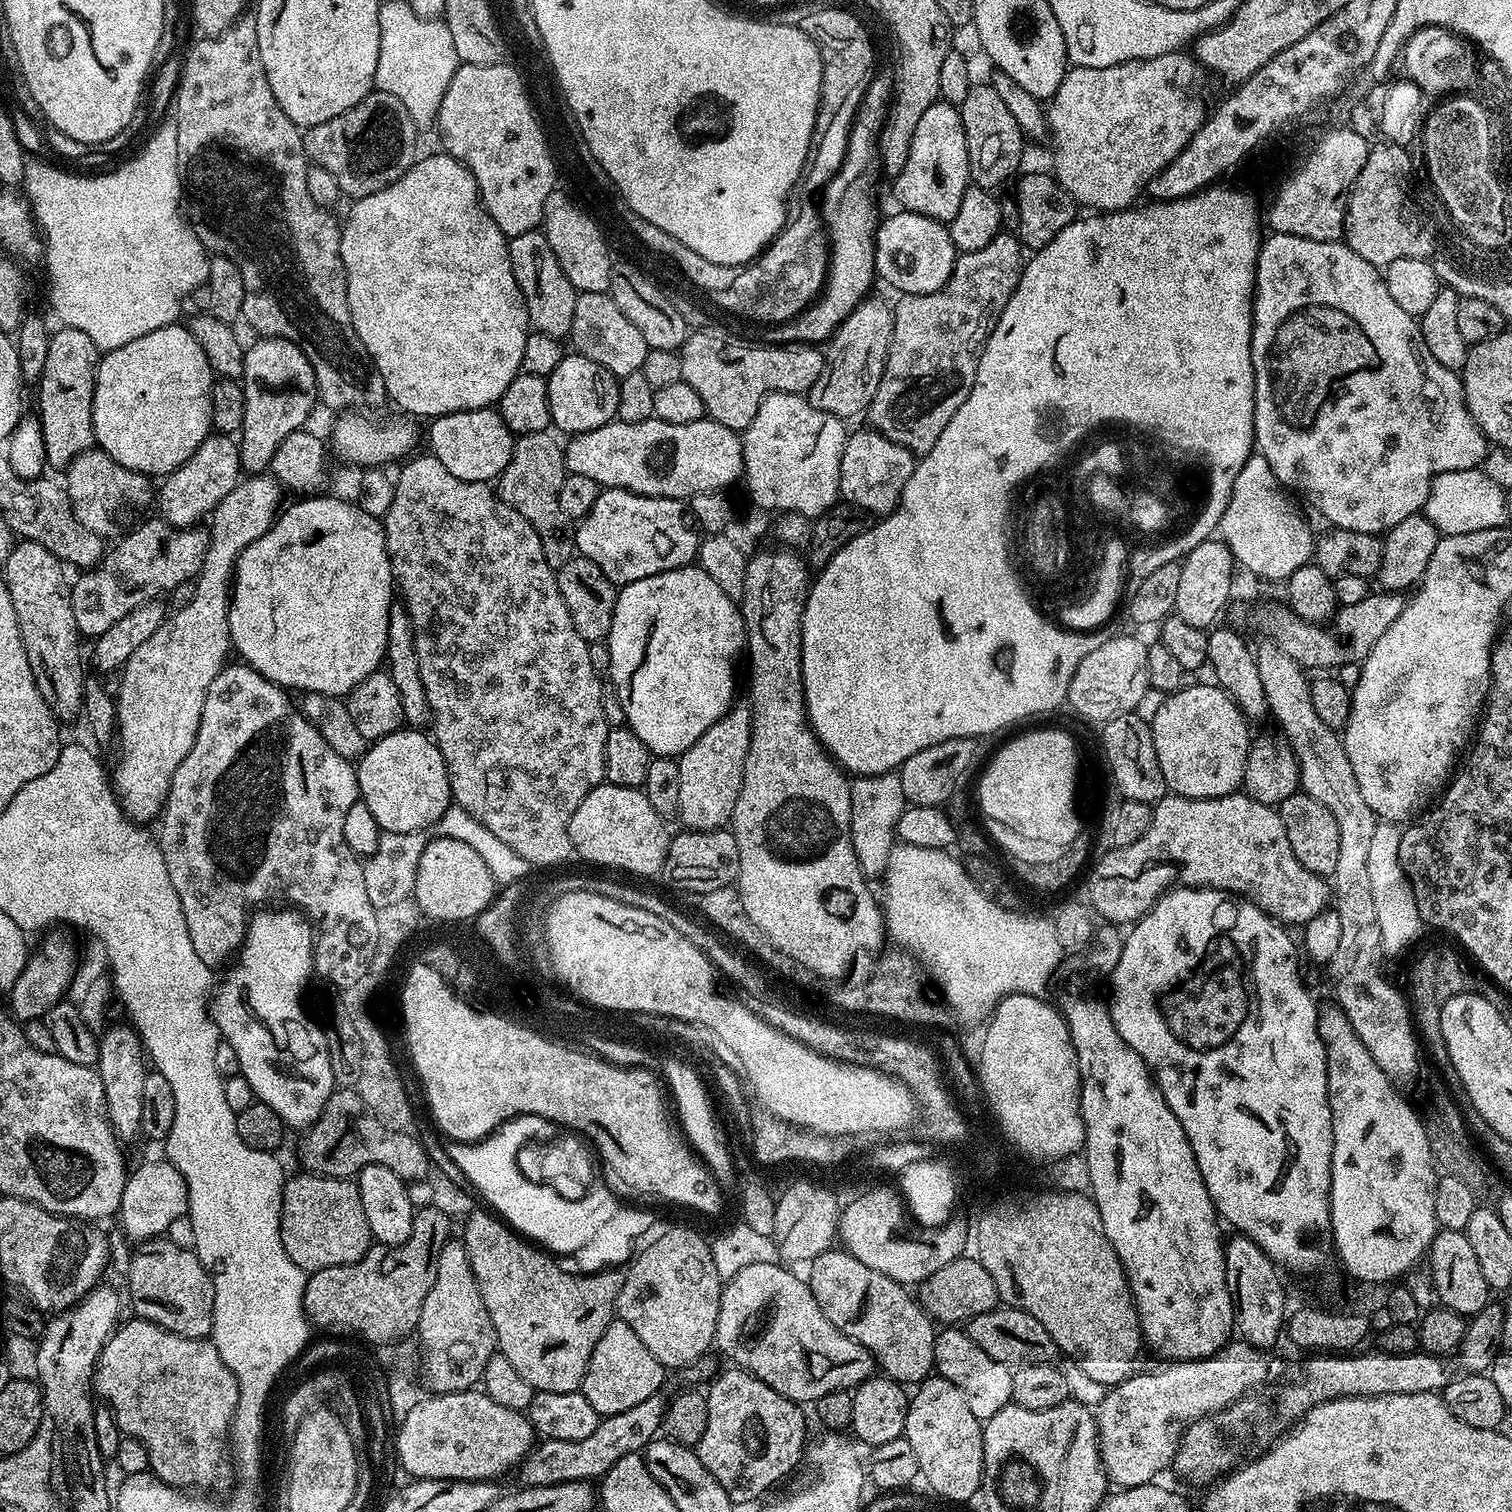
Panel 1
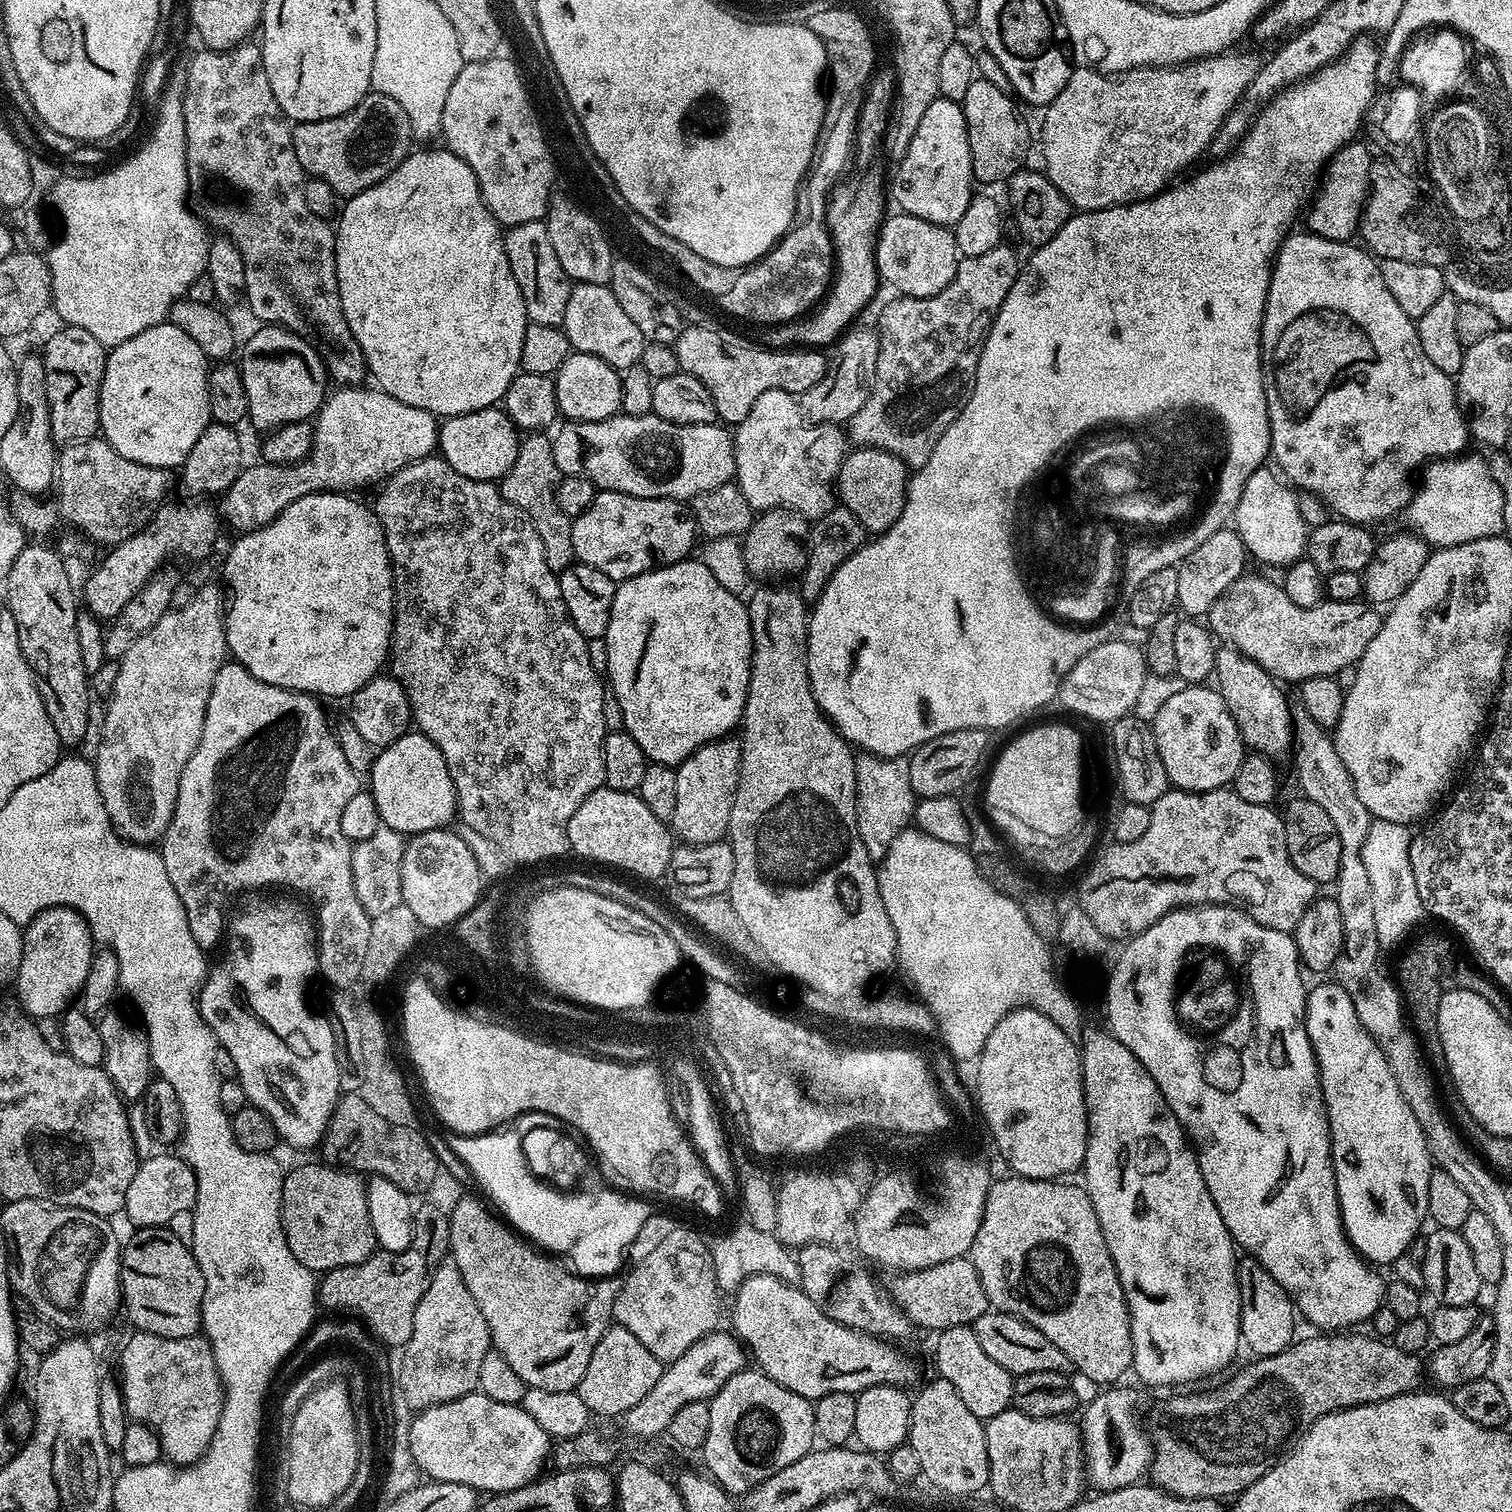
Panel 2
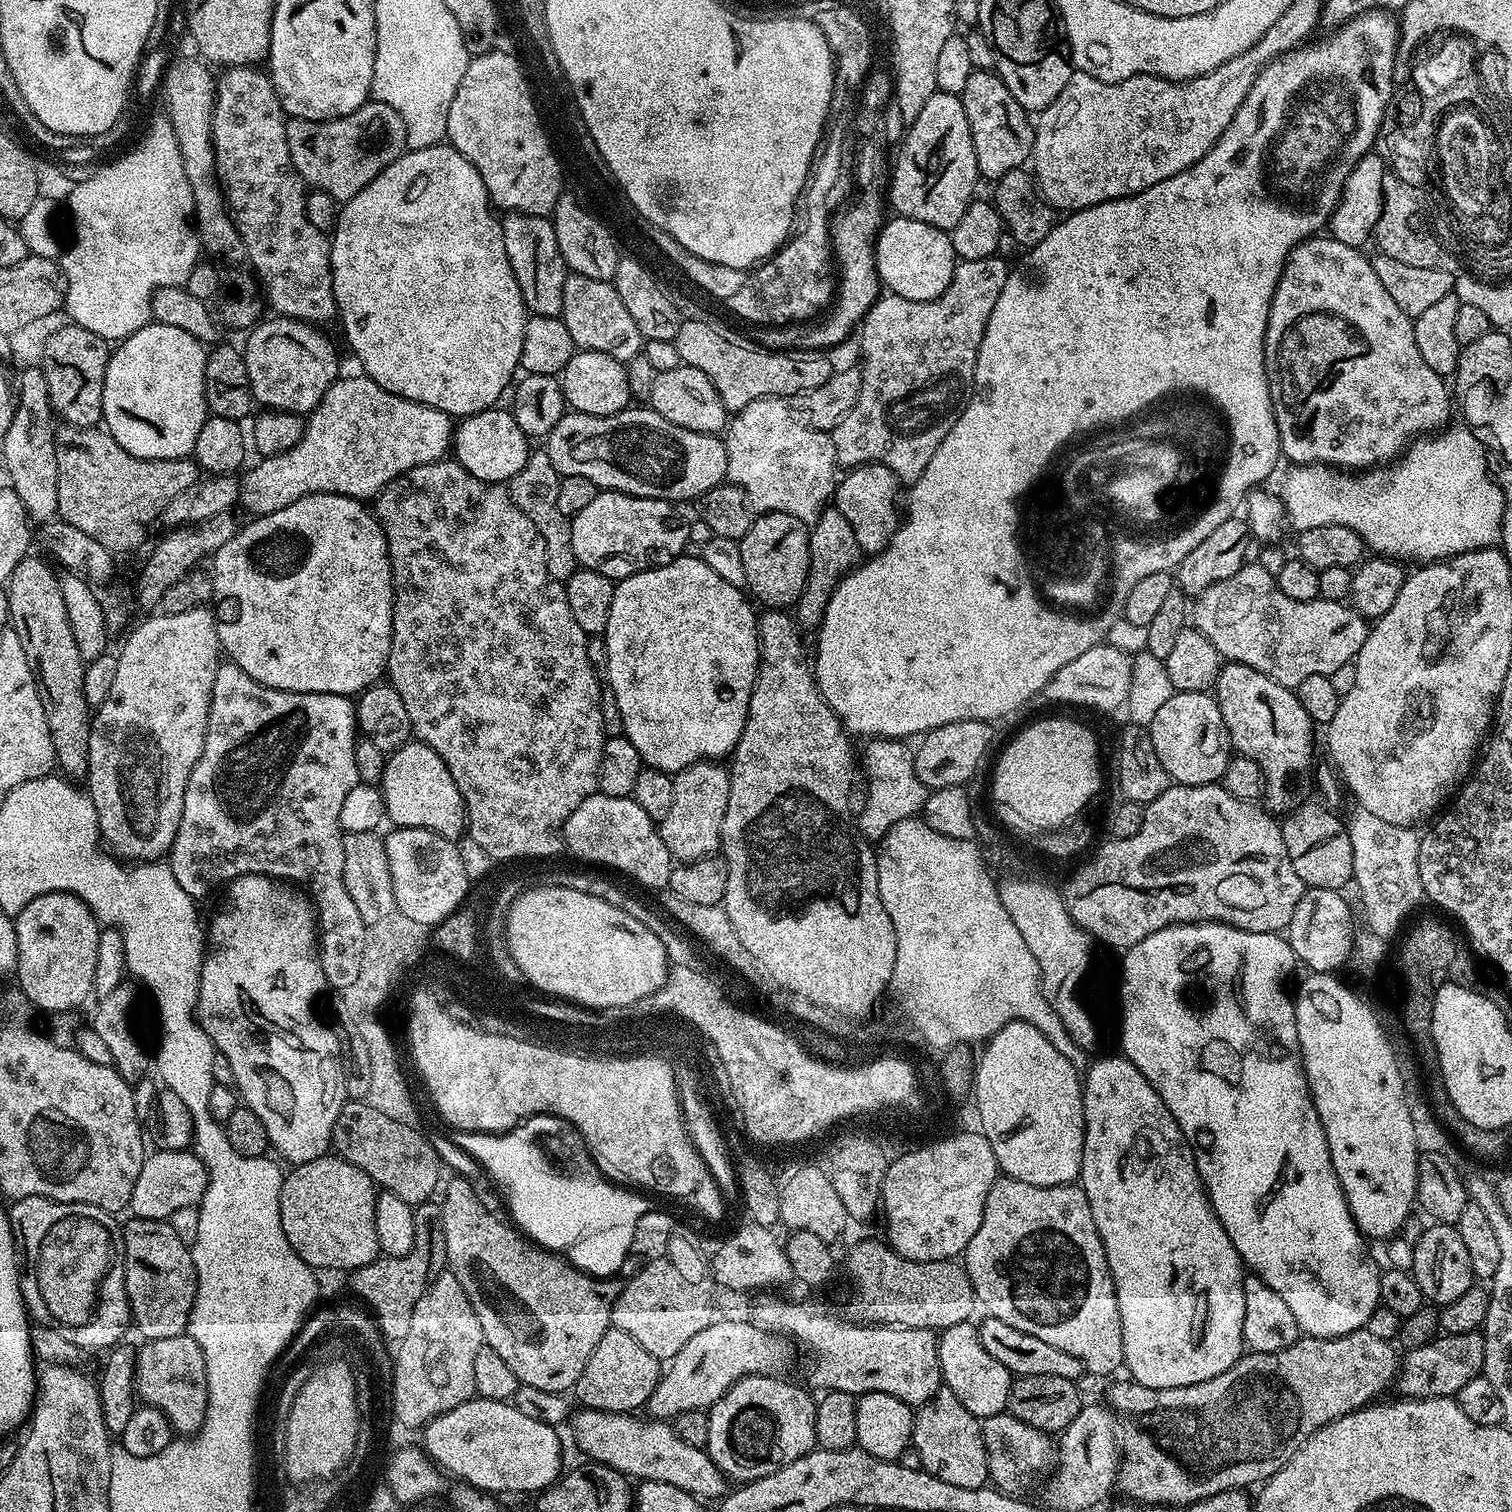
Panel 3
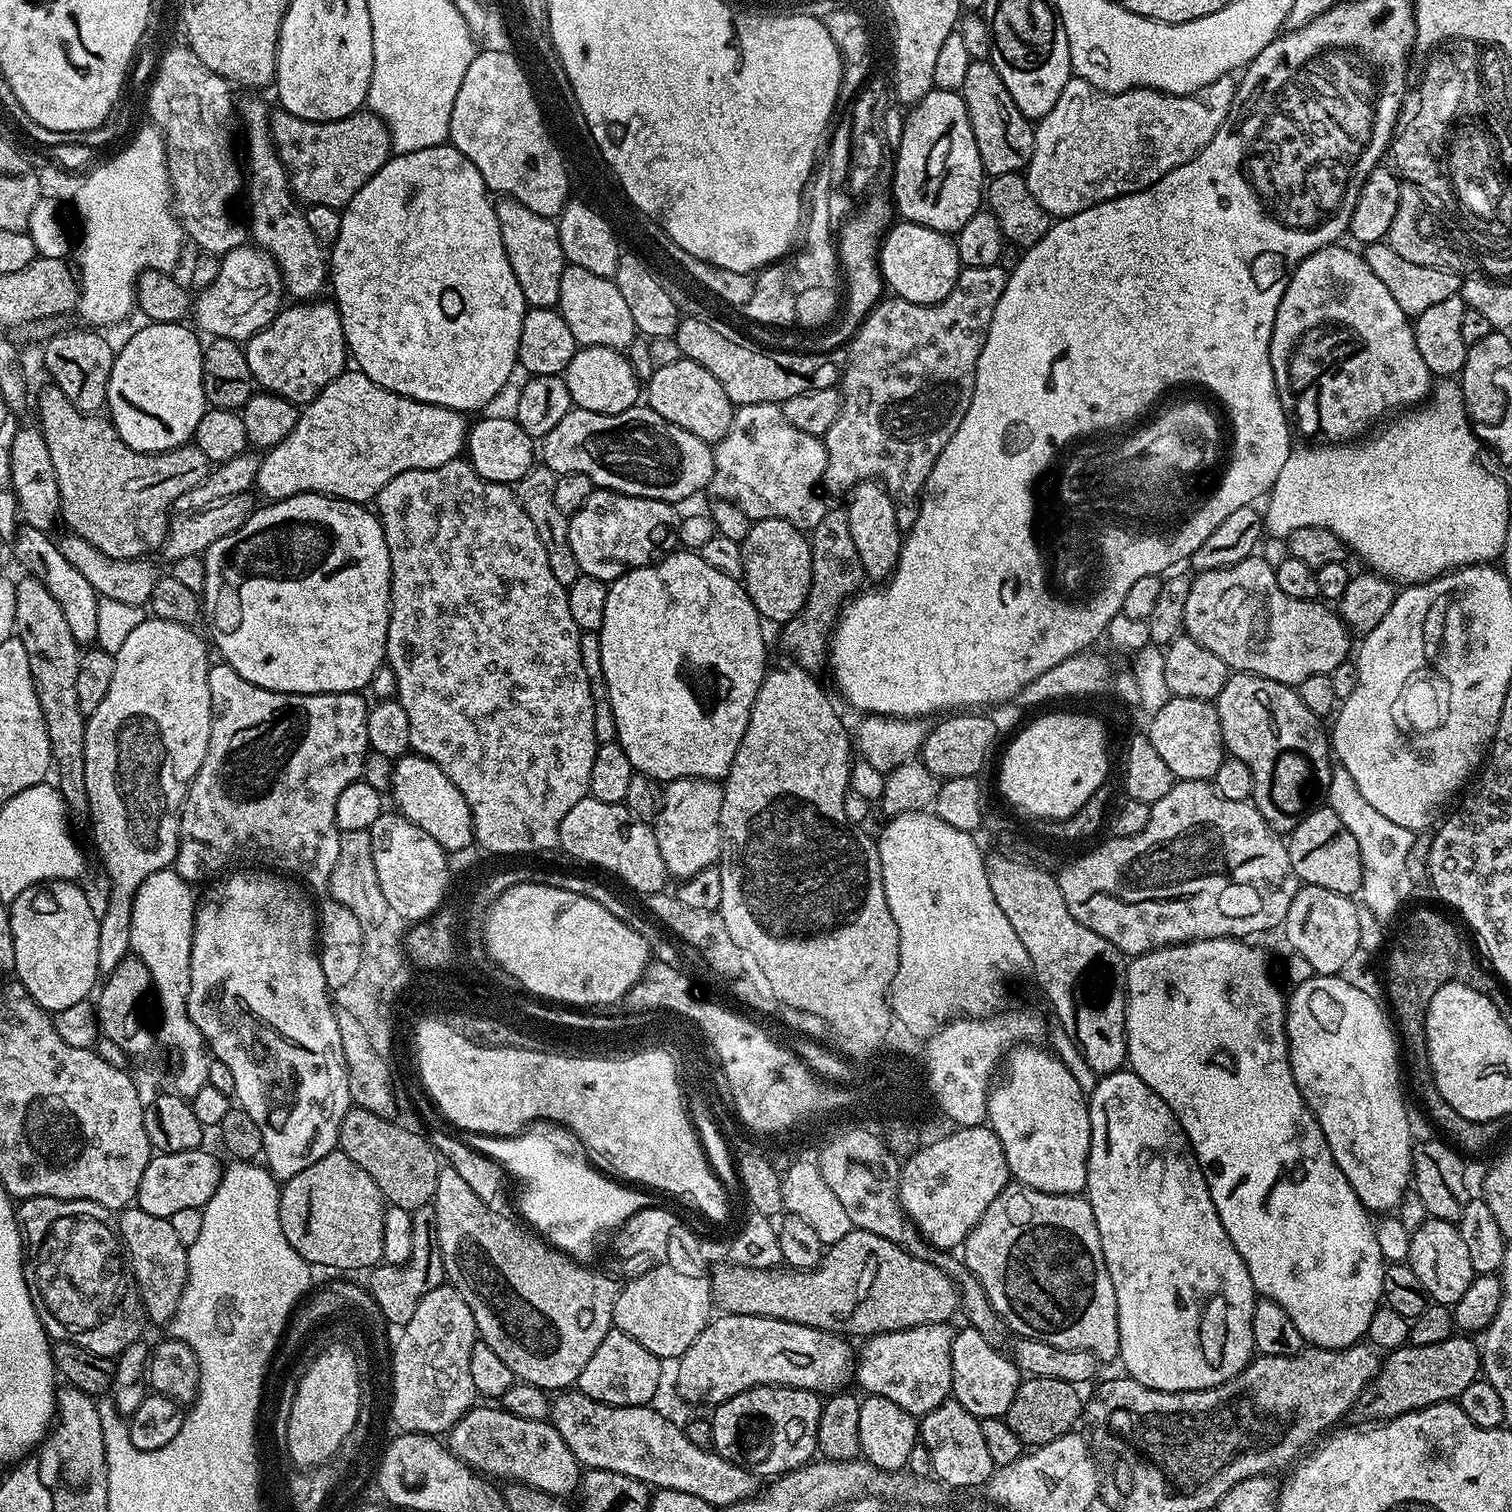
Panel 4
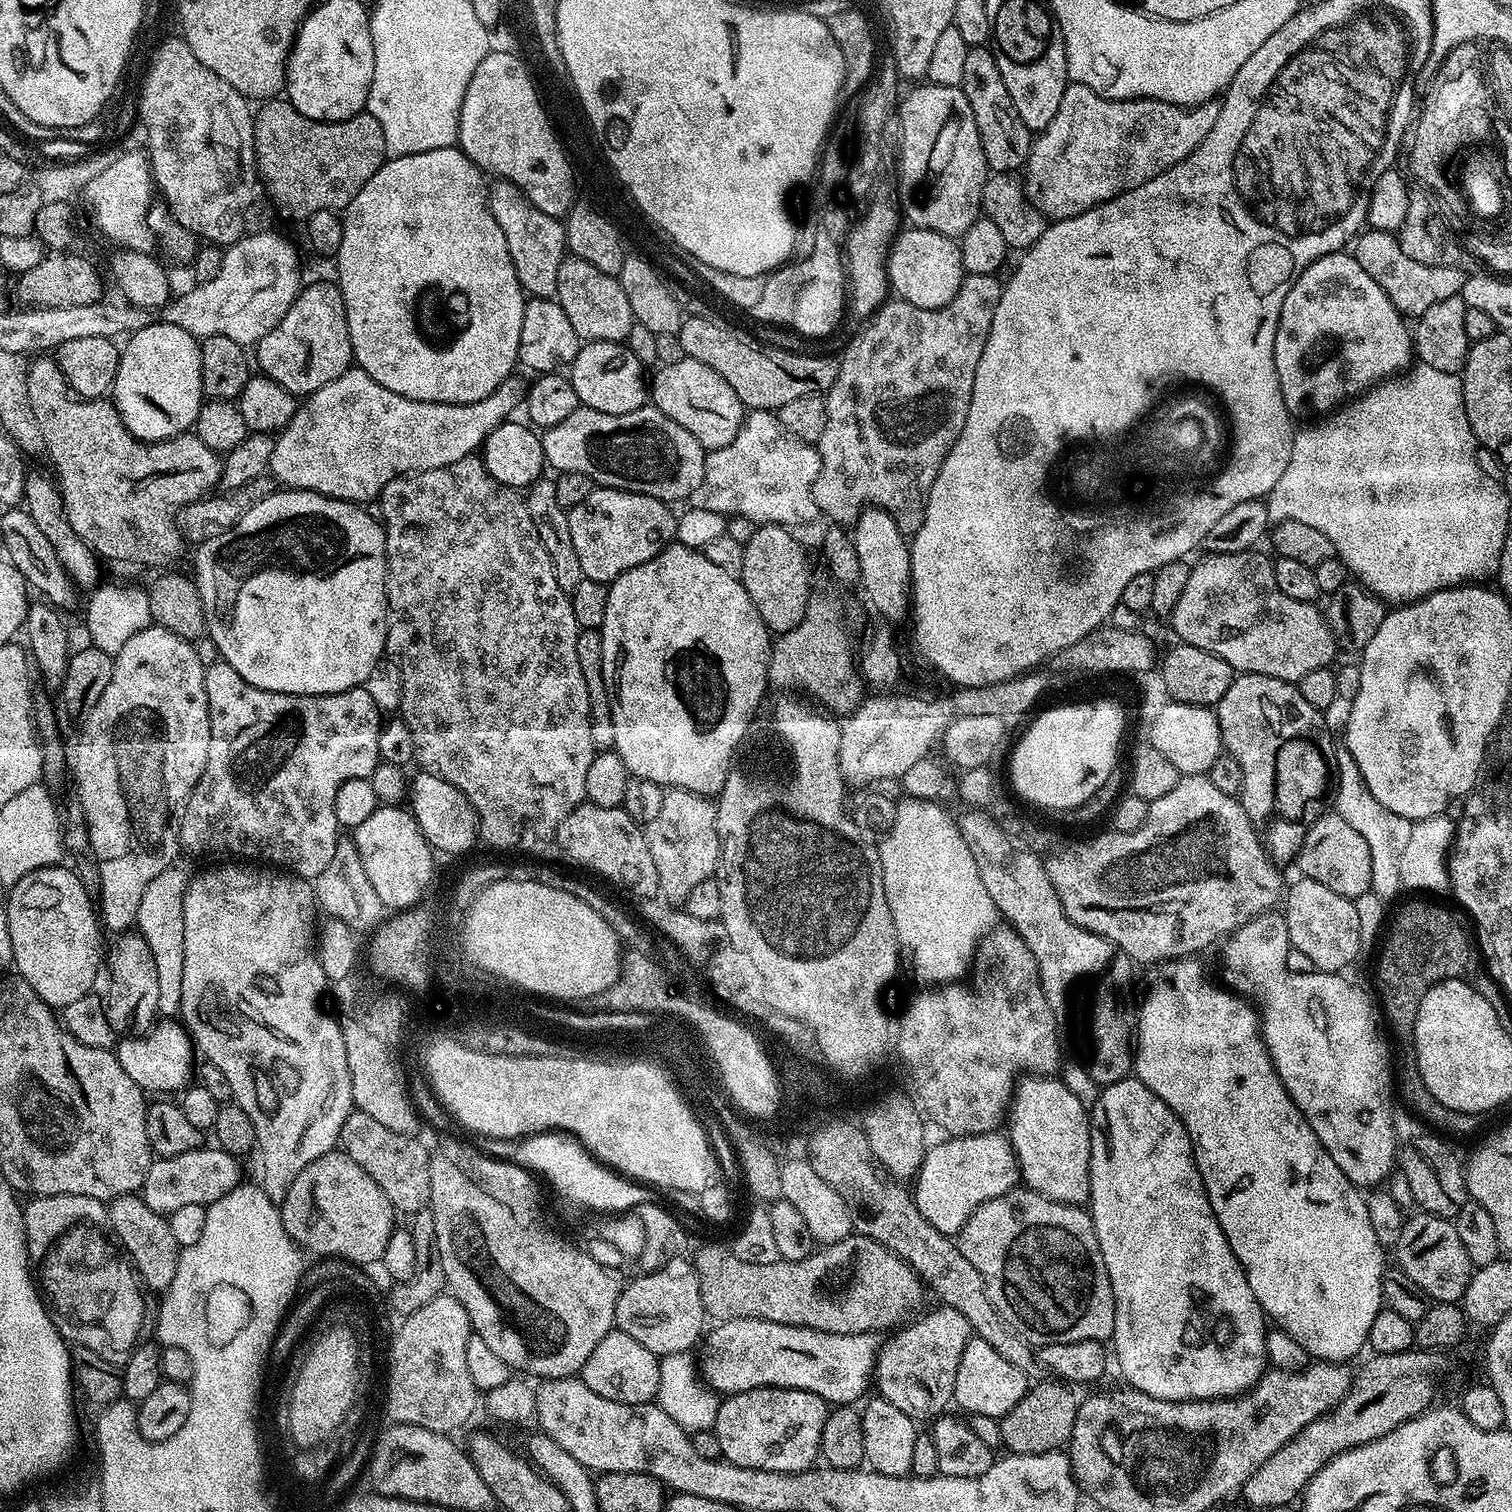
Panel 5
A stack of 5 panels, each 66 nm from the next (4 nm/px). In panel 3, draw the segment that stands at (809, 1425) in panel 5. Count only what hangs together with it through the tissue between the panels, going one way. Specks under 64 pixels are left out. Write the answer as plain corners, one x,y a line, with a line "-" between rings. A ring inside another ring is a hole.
747,1376
734,1382
734,1386
730,1386
730,1390
726,1390
726,1394
722,1394
722,1398
718,1398
718,1402
707,1409
710,1438
706,1451
729,1481
747,1482
774,1474
780,1467
802,1458
816,1448
816,1400
811,1396
813,1393
807,1387
799,1388
798,1385
784,1379
788,1378

